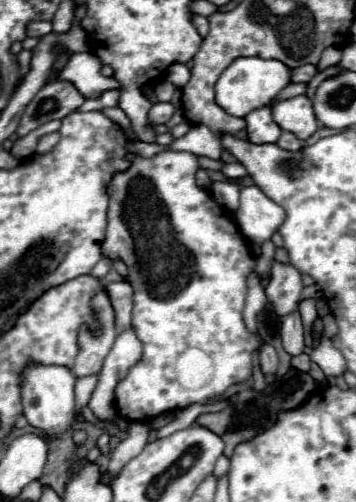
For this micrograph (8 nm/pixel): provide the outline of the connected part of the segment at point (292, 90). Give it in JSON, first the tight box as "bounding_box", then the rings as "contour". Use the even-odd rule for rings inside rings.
{"bounding_box":[272,84,306,104],"contour":[[[288,84],[276,98],[274,98],[274,102],[272,104],[276,104],[276,102],[280,102],[280,100],[288,100],[288,98],[294,98],[294,96],[300,96],[300,94],[304,94],[306,92],[306,84]]]}

